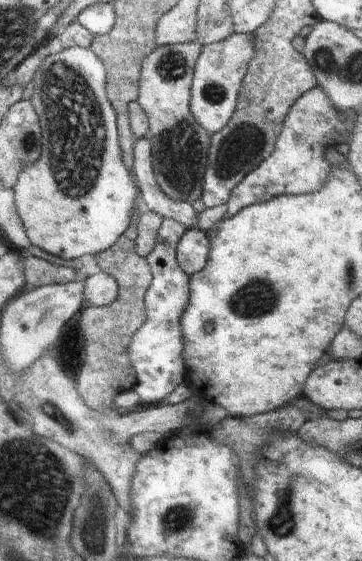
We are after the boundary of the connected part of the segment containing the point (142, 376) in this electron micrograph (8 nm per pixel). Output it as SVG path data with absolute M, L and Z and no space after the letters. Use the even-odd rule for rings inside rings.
M164 218L157 236L156 246L145 258L153 276L151 285L145 294L146 320L128 345L128 356L132 360L132 366L136 372L136 382L131 386L131 390L140 396L139 400L142 404L162 404L165 398L185 381L184 341L182 340L182 330L180 330L180 316L190 300L190 277L180 268L176 254L178 242L186 231L187 228L178 220Z

